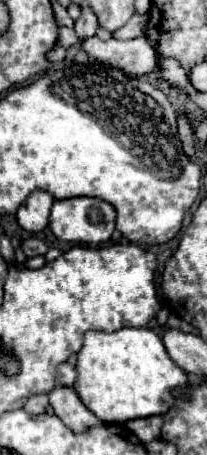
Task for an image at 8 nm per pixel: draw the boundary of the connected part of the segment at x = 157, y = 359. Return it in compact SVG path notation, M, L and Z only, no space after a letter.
M120 328L116 332L90 330L78 352L78 378L74 384L80 400L102 422L124 424L134 418L166 414L174 404L174 388L188 386L188 374L174 364L162 336L152 328Z

